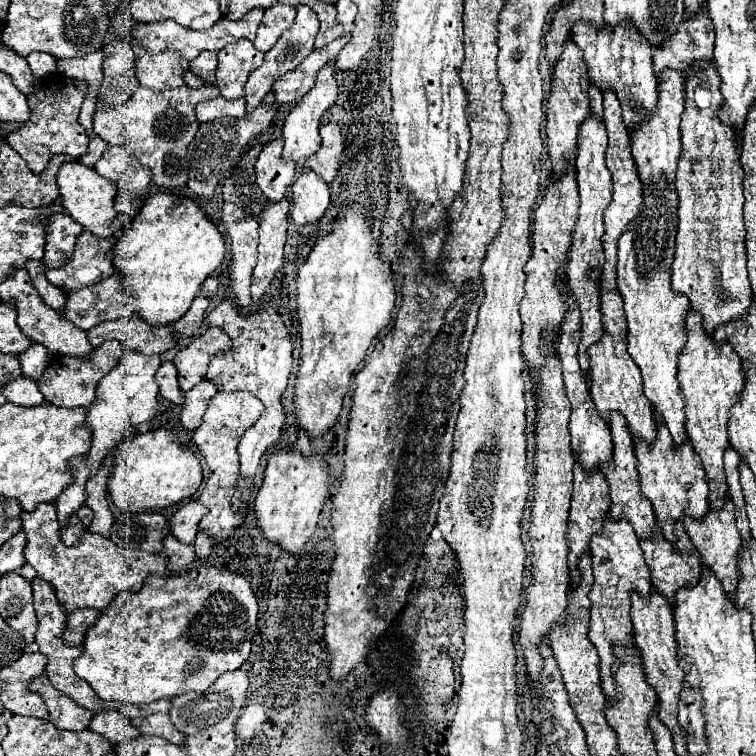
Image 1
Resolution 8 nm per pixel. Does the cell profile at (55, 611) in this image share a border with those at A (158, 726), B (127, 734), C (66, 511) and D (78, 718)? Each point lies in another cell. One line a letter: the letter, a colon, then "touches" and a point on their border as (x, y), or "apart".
A: touches (149, 714)
B: touches (114, 710)
C: apart
D: touches (67, 694)

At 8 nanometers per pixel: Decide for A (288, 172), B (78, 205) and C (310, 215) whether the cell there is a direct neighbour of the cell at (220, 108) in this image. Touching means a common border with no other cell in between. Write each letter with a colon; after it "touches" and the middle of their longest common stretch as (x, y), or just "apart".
A: apart
B: apart
C: apart

